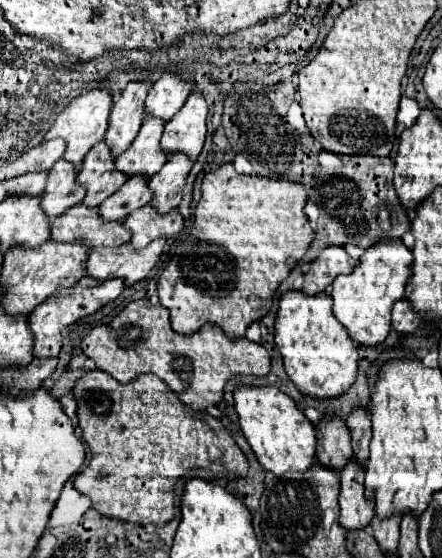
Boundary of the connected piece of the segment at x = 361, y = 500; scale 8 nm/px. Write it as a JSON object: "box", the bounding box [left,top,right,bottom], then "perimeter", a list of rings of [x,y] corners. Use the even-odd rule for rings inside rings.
{"box":[340,459,374,531],"perimeter":[[[350,459],[340,471],[340,487],[340,525],[348,531],[368,527],[374,517],[374,499],[366,497],[364,467],[358,459]]]}

